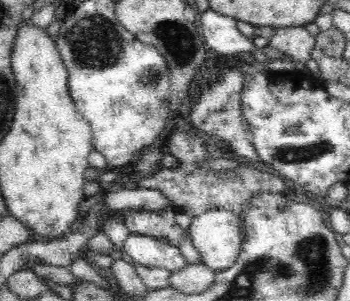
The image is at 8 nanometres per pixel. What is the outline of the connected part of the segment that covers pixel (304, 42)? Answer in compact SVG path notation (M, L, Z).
M305 27L278 28L269 38L268 45L287 53L296 61L306 63L311 57L315 46L315 37Z

